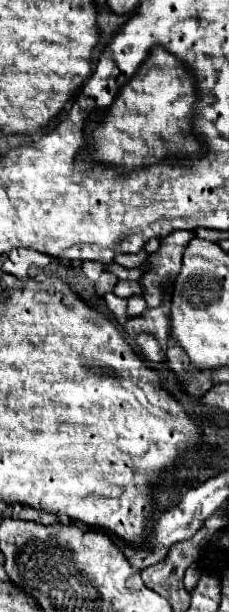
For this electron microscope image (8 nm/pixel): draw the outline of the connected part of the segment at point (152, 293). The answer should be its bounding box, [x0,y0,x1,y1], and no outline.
[140,232,196,308]

